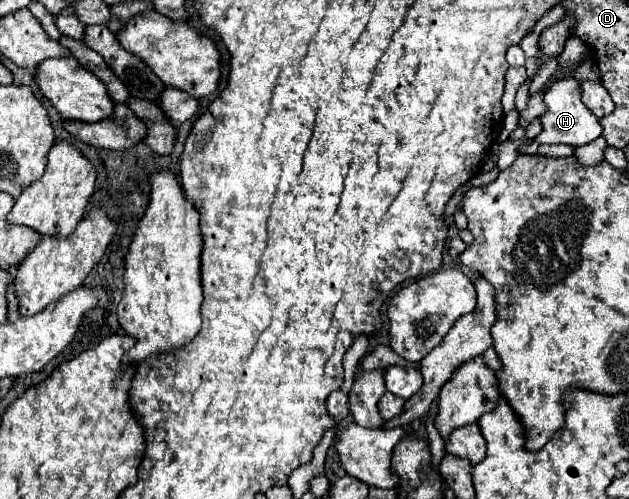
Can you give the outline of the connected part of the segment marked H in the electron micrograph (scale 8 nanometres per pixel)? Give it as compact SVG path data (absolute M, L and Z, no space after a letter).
M570 77L570 79L562 79L556 81L554 87L550 87L544 95L544 103L546 103L546 111L540 117L542 119L542 133L536 137L538 143L566 143L566 145L584 145L590 143L592 139L596 139L602 133L602 125L600 121L582 105L582 89L580 89L580 81Z

